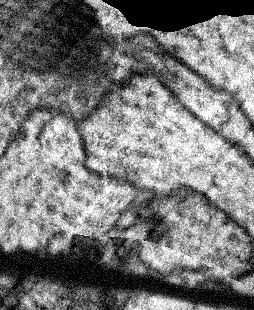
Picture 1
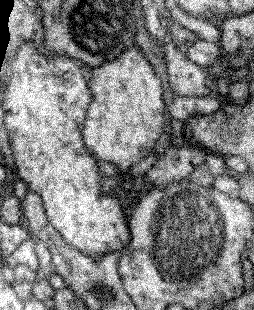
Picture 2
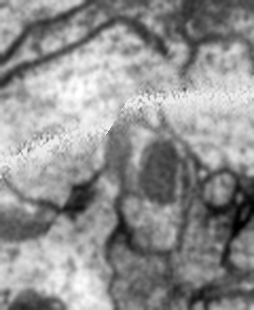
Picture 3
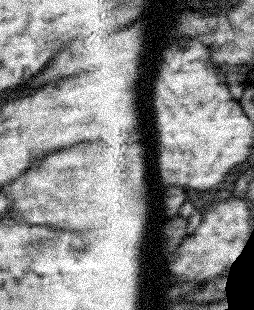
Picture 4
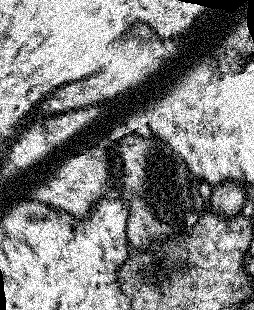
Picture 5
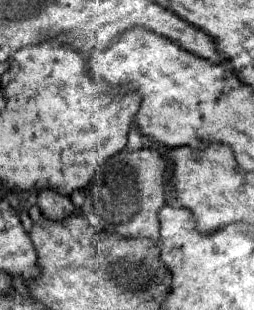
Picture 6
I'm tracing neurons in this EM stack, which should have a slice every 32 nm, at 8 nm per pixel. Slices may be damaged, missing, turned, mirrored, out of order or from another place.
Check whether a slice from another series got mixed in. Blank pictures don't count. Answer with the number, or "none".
2

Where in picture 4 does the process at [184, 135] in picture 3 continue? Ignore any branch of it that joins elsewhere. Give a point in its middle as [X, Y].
[187, 130]

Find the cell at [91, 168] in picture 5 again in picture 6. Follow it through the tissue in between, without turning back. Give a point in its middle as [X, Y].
[208, 182]

